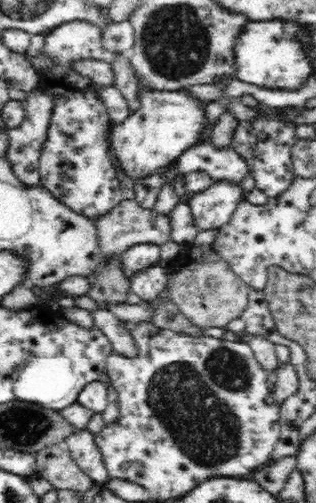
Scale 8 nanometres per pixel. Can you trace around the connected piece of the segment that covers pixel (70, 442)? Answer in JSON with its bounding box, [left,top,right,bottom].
[64,430,108,484]

